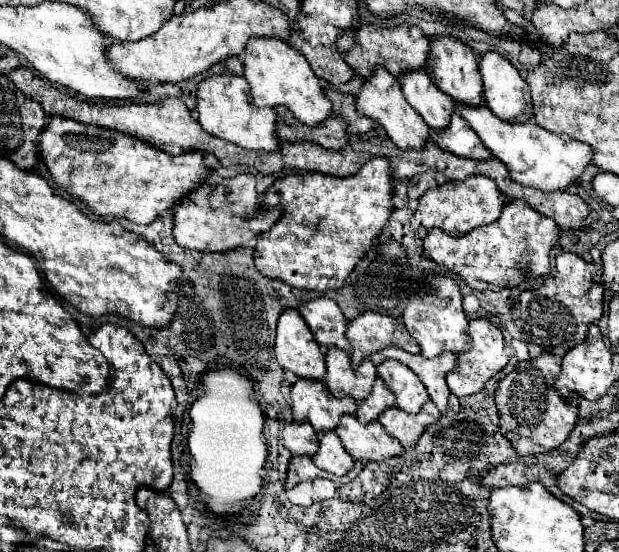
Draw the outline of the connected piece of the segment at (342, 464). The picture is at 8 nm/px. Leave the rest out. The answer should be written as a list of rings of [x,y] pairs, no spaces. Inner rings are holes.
[[[323,432],[321,434],[319,452],[315,452],[313,462],[321,470],[327,470],[335,476],[345,476],[353,466],[353,458],[345,452],[345,448],[339,442],[339,438],[335,436],[335,432]]]

